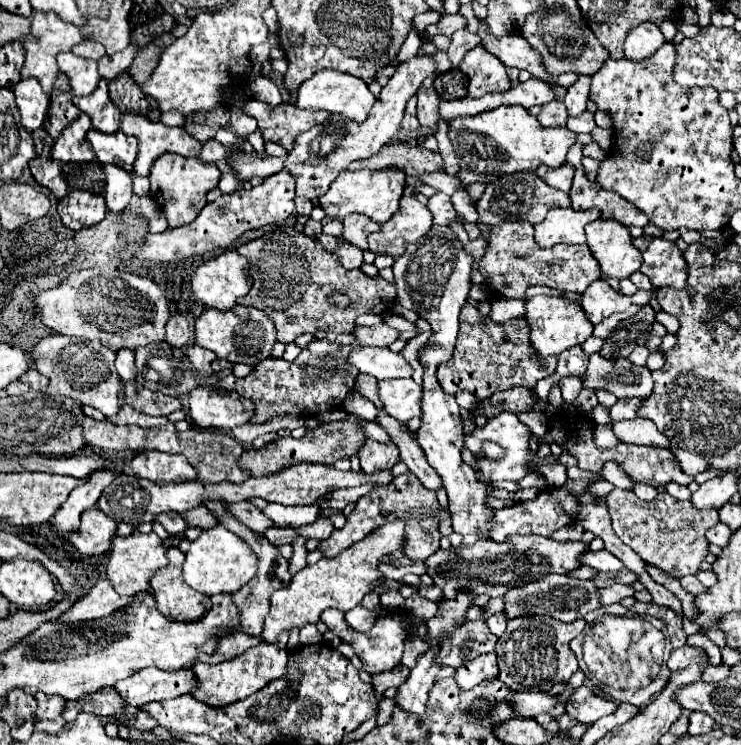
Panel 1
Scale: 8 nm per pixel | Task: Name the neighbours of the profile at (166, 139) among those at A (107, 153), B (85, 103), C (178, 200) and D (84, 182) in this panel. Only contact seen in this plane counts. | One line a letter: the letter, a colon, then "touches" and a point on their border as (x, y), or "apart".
A: touches (137, 144)
B: touches (120, 121)
C: touches (169, 153)
D: apart

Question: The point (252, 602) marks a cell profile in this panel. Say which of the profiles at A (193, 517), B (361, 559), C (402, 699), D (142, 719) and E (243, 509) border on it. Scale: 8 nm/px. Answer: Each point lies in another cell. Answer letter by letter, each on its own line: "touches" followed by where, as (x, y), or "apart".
A: touches (211, 513)
B: touches (269, 604)
C: apart
D: apart
E: touches (242, 522)

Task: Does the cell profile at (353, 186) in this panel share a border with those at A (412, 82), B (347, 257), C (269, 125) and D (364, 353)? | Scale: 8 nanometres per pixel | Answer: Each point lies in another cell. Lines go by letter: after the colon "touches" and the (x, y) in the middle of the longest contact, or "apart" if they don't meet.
A: touches (332, 182)
B: apart
C: apart
D: apart

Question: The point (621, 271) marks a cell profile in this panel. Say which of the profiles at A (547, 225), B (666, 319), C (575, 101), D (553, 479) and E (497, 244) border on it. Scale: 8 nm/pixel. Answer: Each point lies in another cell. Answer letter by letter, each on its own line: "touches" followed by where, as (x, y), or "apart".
A: touches (586, 226)
B: apart
C: apart
D: apart
E: touches (595, 259)

